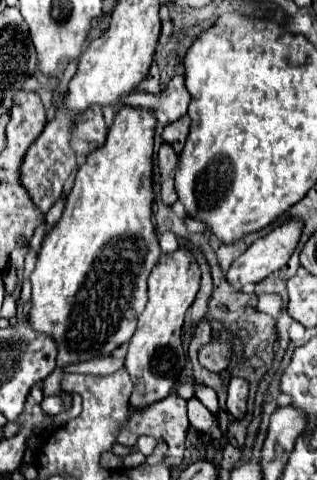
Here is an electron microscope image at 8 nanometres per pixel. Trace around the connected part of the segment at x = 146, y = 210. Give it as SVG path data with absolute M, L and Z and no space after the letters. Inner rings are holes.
M124 105L118 109L114 123L108 127L106 133L106 143L100 145L96 151L92 151L86 159L84 165L80 165L80 169L76 171L76 179L74 179L74 187L66 197L66 205L62 211L60 221L46 233L40 253L38 253L38 261L36 261L36 269L30 275L32 281L32 311L30 311L30 323L36 331L48 333L56 339L58 343L58 367L44 379L44 395L60 395L60 381L62 381L62 369L70 363L80 363L80 361L88 361L92 357L102 357L102 355L110 355L116 347L120 347L122 343L126 343L134 331L136 331L136 319L138 315L144 311L146 307L146 279L152 271L152 267L156 265L158 257L160 257L160 245L158 245L158 233L156 227L152 223L152 203L154 203L154 191L152 191L152 169L154 169L154 131L156 131L156 117L152 115L150 109L142 109L142 107L130 107Z

